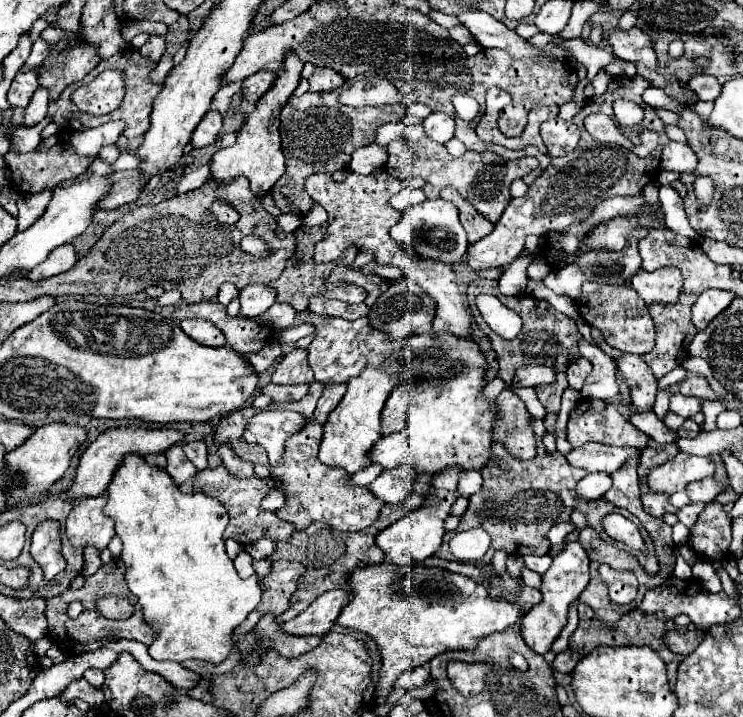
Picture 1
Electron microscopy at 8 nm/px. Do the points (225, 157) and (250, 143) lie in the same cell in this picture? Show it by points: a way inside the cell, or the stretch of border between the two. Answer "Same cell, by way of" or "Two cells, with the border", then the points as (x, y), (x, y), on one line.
Same cell, by way of (239, 155)

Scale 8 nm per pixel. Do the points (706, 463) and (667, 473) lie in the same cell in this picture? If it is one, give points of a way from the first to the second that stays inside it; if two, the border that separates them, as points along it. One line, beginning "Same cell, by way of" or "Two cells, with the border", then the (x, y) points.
Same cell, by way of (686, 475)

